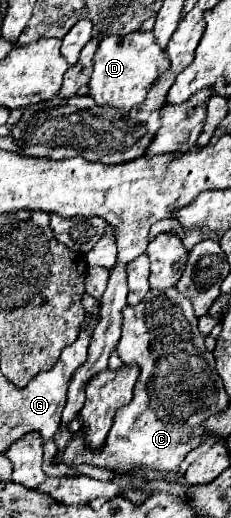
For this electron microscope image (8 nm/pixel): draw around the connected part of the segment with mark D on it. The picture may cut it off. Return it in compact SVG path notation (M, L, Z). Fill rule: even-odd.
M132 32L126 36L106 36L100 40L98 50L94 54L94 68L88 82L88 96L96 100L98 106L112 106L120 112L128 112L136 104L140 104L150 90L150 86L158 80L162 68L168 68L166 52L154 42L152 32Z

